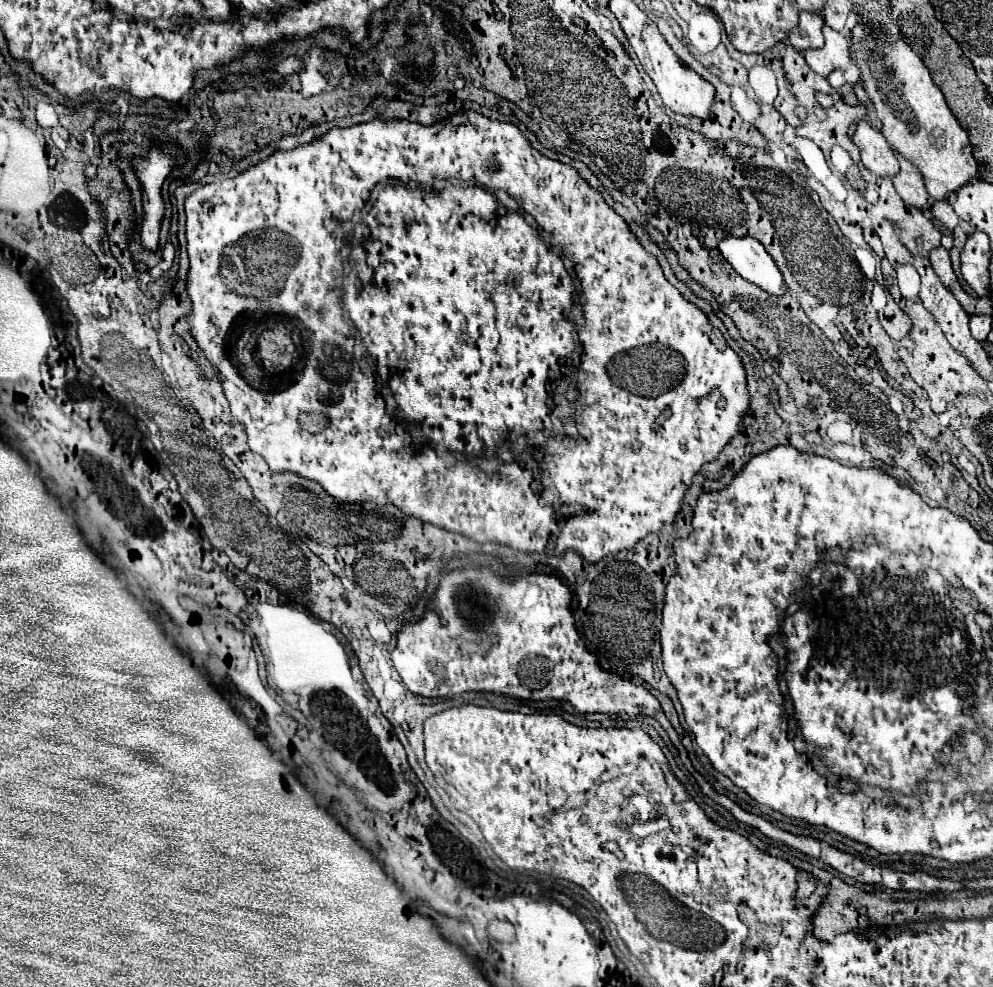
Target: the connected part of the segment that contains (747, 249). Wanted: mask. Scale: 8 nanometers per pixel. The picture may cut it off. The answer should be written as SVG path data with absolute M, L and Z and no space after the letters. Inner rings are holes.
M727 237L719 241L719 251L731 263L731 267L747 281L759 285L773 297L783 297L789 293L789 287L775 265L773 257L767 253L763 243L753 237Z

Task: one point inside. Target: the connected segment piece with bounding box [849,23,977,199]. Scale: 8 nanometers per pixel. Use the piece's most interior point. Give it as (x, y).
(917, 123)

